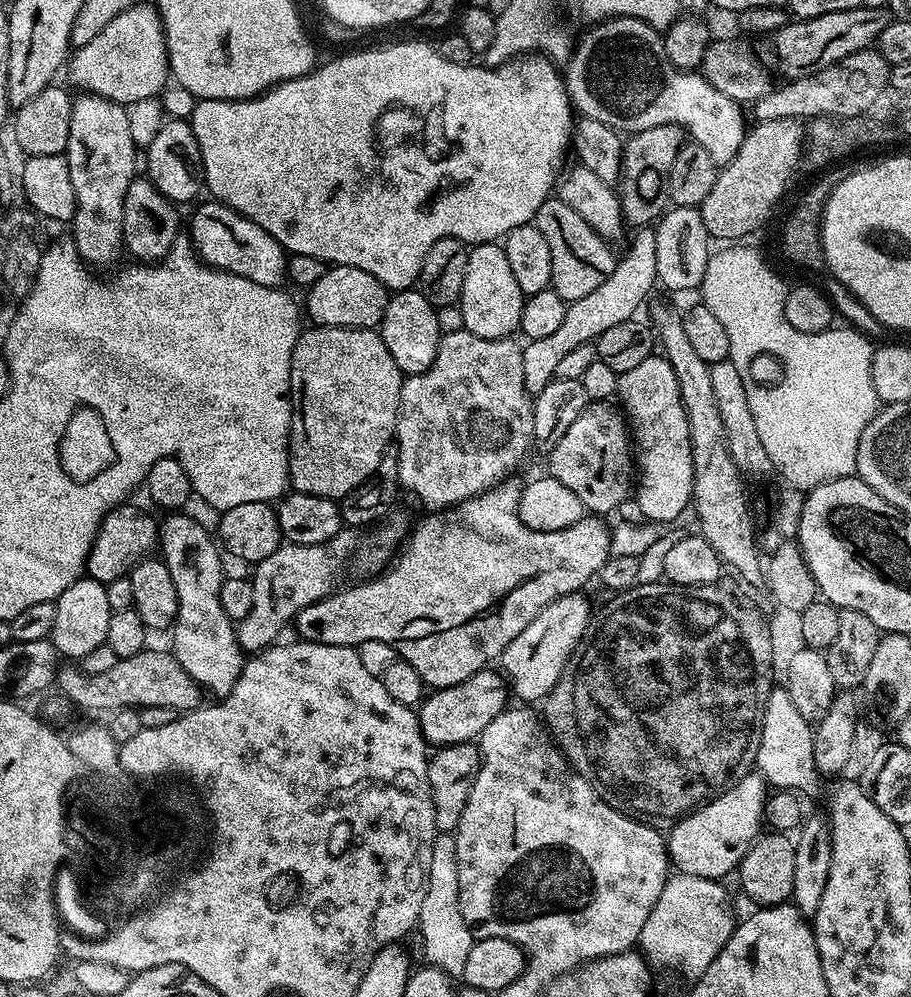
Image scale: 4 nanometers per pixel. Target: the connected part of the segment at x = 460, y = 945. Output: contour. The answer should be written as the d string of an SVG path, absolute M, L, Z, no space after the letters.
M437 833L431 848L427 892L419 912L417 927L422 938L422 950L427 959L425 961L453 978L459 977L466 965L474 937L462 918L461 907L458 904L457 842L453 833Z

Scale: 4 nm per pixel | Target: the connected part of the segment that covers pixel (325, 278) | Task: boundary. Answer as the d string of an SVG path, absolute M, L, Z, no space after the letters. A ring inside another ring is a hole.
M341 264L329 267L323 274L322 278L318 278L318 282L314 282L312 288L307 289L308 308L306 304L306 316L312 319L311 323L316 326L325 328L371 328L375 329L386 314L386 306L388 305L389 289L384 287L382 282L378 282L378 278L374 278L374 274L366 274L366 270L358 270L354 266L342 266Z

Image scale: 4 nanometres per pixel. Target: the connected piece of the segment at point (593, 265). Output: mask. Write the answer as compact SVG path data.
M549 198L542 202L536 212L535 226L542 230L546 243L550 246L550 266L552 267L552 288L566 301L586 298L610 278L618 256L612 253L613 245L602 239L595 230L586 223L582 214L574 214L566 202Z

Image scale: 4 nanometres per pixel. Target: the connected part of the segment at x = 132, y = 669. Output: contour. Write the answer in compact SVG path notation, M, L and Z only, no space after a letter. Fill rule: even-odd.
M145 650L130 658L122 658L118 666L106 670L103 674L86 674L75 663L68 662L56 674L55 687L60 688L59 695L70 704L80 708L93 708L96 712L111 714L117 708L142 709L146 706L171 706L181 714L201 707L202 689L176 660L175 656L164 652Z

